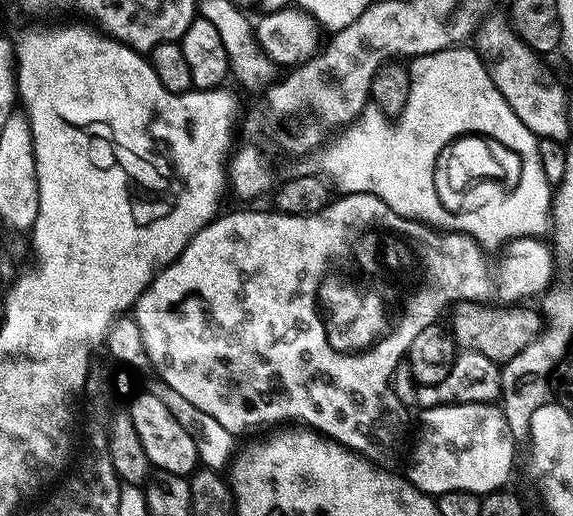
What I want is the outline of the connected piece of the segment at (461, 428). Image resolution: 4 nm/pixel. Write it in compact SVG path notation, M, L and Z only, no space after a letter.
M497 403L439 404L437 408L421 409L420 415L422 429L409 453L408 479L421 492L437 498L449 492L485 494L509 485L516 441Z

